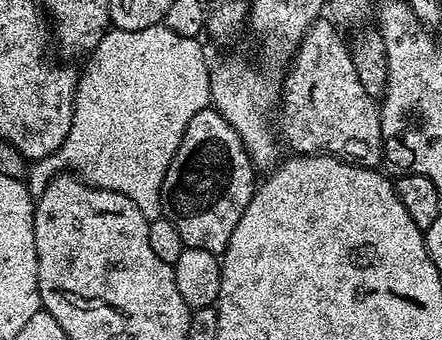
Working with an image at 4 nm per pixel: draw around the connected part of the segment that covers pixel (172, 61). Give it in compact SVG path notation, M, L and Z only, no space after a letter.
M163 23L146 30L112 28L108 31L100 47L87 57L88 65L84 72L82 68L76 81L70 134L66 134L66 142L55 154L47 156L45 160L37 160L29 167L26 177L29 192L42 193L57 174L71 170L85 184L126 194L126 198L130 198L130 202L142 210L149 222L161 219L164 210L164 171L170 166L188 123L196 112L209 107L212 96L210 63L204 57L204 48L200 43L199 39L177 36Z

